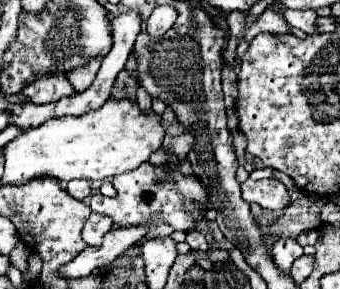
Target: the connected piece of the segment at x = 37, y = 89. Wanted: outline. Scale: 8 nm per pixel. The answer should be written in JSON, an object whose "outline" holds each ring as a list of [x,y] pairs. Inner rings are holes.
{"outline":[[[63,73],[43,75],[33,83],[29,83],[23,89],[23,95],[33,103],[53,103],[53,101],[59,101],[61,97],[73,95],[73,87]]]}

